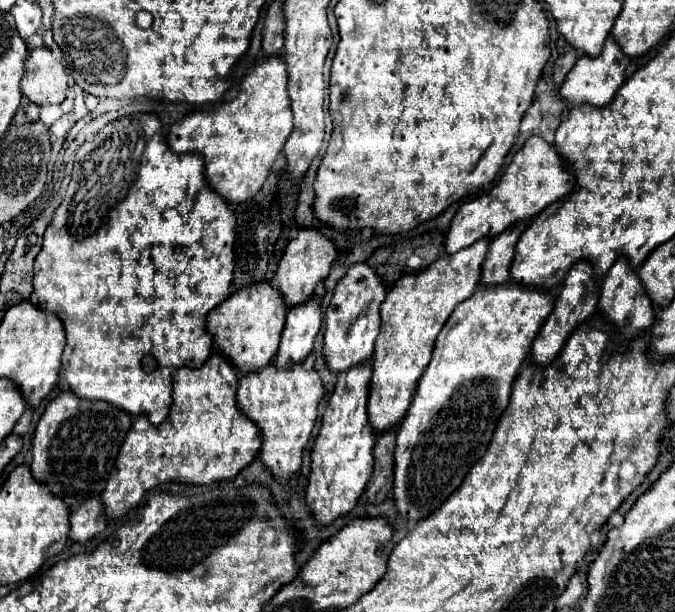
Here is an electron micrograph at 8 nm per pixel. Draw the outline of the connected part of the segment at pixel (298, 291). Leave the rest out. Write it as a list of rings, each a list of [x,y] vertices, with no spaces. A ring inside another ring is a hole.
[[[300,229],[298,237],[290,241],[288,247],[284,249],[284,255],[276,271],[276,287],[282,293],[288,309],[294,305],[302,305],[302,301],[312,297],[316,285],[328,277],[334,259],[336,259],[336,249],[328,237],[324,237],[316,229]]]

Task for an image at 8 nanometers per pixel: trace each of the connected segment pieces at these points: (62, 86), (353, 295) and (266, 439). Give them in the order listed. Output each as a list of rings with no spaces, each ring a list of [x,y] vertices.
[[[48,47],[30,49],[24,63],[22,91],[24,95],[38,105],[44,103],[62,103],[66,99],[68,73],[62,63],[56,61],[54,53]]]
[[[356,263],[354,267],[348,269],[346,277],[338,281],[334,297],[324,313],[326,333],[324,333],[322,355],[330,371],[342,373],[372,357],[374,341],[380,331],[380,305],[384,297],[386,297],[386,287],[366,263]]]
[[[270,363],[256,373],[240,377],[240,385],[236,391],[238,409],[258,425],[262,435],[260,461],[280,481],[280,485],[288,485],[290,477],[302,465],[302,451],[314,429],[318,415],[316,409],[322,395],[324,387],[320,377],[314,369],[306,371],[302,363],[290,369],[278,369],[274,363]]]

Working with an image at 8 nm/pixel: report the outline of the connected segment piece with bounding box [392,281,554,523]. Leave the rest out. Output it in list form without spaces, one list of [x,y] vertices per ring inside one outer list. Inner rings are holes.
[[[512,281],[498,287],[478,287],[470,299],[460,303],[444,329],[440,331],[432,361],[418,381],[408,417],[398,427],[398,447],[394,449],[394,505],[406,521],[422,521],[434,513],[468,475],[470,467],[486,453],[490,439],[498,427],[502,411],[508,407],[512,383],[518,377],[522,361],[528,357],[534,337],[552,311],[548,293],[514,285]]]

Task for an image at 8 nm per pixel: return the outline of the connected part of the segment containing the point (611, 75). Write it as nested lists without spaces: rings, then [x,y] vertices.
[[[612,37],[606,39],[602,53],[592,59],[592,57],[580,57],[576,61],[576,65],[572,67],[572,71],[566,75],[566,81],[560,89],[560,97],[564,99],[564,103],[568,103],[568,107],[580,107],[580,105],[592,105],[592,107],[606,107],[612,103],[614,93],[618,91],[618,87],[624,83],[624,71],[630,65],[630,59],[620,51],[618,45],[614,45],[616,41]]]

